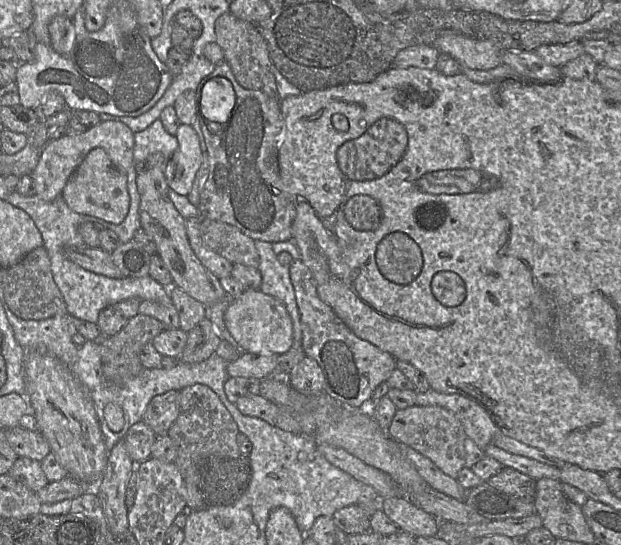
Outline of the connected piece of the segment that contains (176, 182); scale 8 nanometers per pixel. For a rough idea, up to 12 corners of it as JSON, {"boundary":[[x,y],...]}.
{"boundary":[[181,123],[165,179],[186,196],[203,157],[198,135]]}

